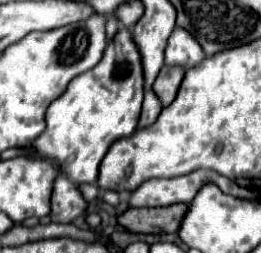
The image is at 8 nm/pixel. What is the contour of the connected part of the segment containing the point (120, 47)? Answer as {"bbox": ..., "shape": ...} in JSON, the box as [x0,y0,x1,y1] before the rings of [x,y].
{"bbox":[33,27,143,223],"shape":[[[121,27],[115,33],[113,41],[107,43],[103,59],[97,63],[97,67],[93,71],[95,73],[87,71],[87,73],[81,73],[79,77],[75,77],[69,83],[67,91],[49,105],[49,109],[47,109],[47,129],[33,143],[33,149],[37,153],[41,153],[49,159],[57,159],[63,167],[59,171],[59,177],[57,177],[55,189],[53,189],[53,197],[51,197],[51,215],[49,217],[55,223],[73,223],[73,219],[77,219],[79,215],[85,213],[87,203],[85,203],[83,195],[79,193],[77,185],[79,183],[95,183],[99,163],[105,157],[111,143],[121,139],[121,137],[129,137],[137,129],[141,103],[143,103],[143,65],[141,65],[141,55],[139,55],[139,49],[133,41],[131,29]]]}

